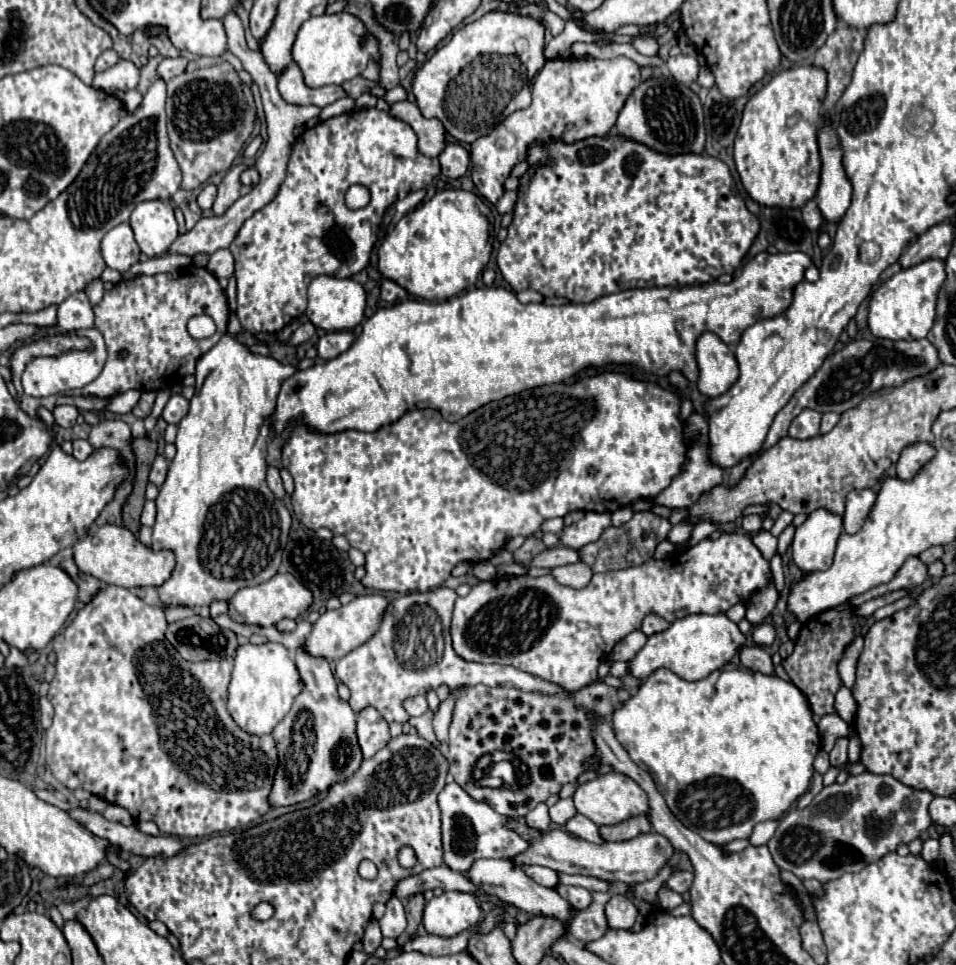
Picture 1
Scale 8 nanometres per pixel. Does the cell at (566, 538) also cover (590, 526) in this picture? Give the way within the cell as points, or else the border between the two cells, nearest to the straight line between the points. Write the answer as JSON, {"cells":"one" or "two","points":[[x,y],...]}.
{"cells":"one","points":[[573,542]]}

